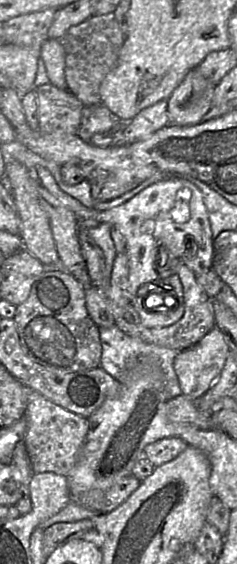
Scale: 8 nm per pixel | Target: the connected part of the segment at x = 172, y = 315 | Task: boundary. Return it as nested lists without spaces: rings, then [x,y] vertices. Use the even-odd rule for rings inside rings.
[[[36,167],[34,176],[39,183],[57,197],[78,218],[96,219],[99,223],[108,222],[117,227],[126,241],[125,253],[128,258],[129,301],[138,313],[141,323],[147,328],[169,327],[178,322],[184,313],[183,285],[178,276],[180,266],[186,266],[196,276],[212,269],[214,247],[208,220],[208,212],[199,189],[183,179],[169,179],[156,182],[126,203],[111,210],[99,212],[87,208],[80,201],[61,190],[49,170]],[[173,286],[177,306],[168,311],[160,307],[152,312],[153,301],[163,301],[162,294]]]

